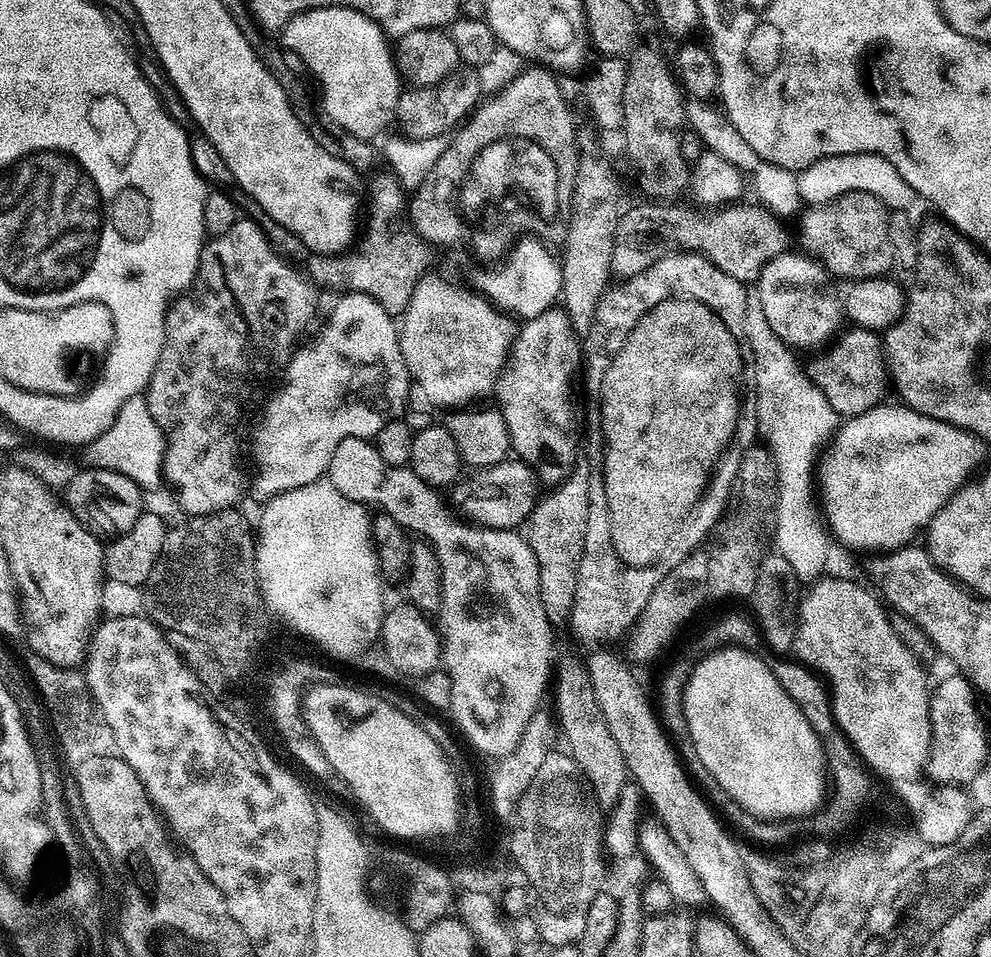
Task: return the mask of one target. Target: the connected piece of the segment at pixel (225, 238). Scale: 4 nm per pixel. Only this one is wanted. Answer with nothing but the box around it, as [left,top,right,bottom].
[146,218,318,516]

